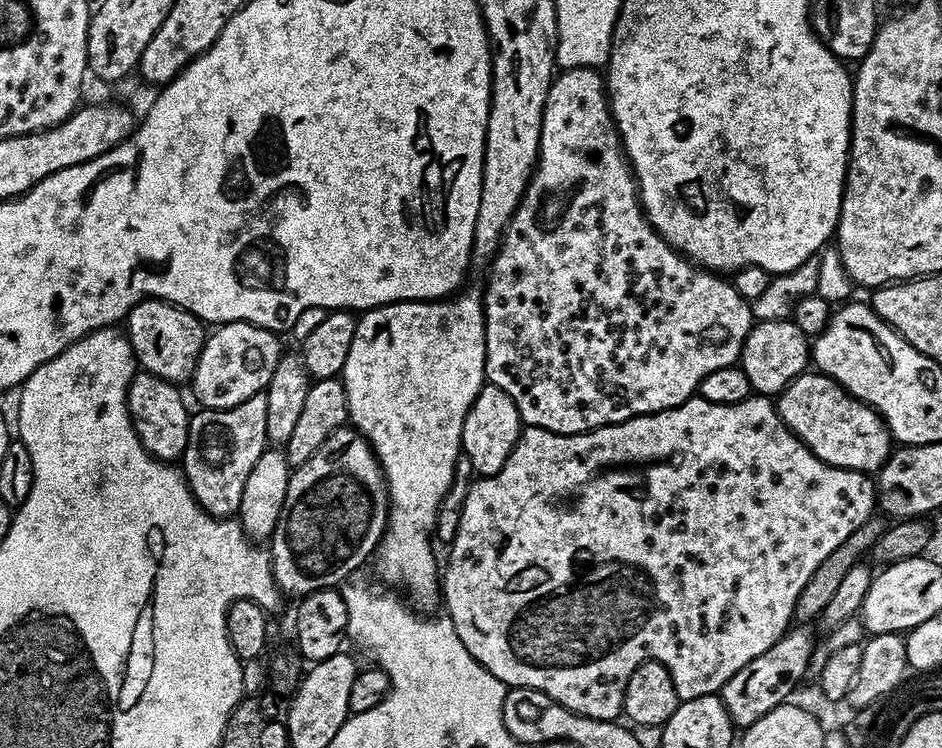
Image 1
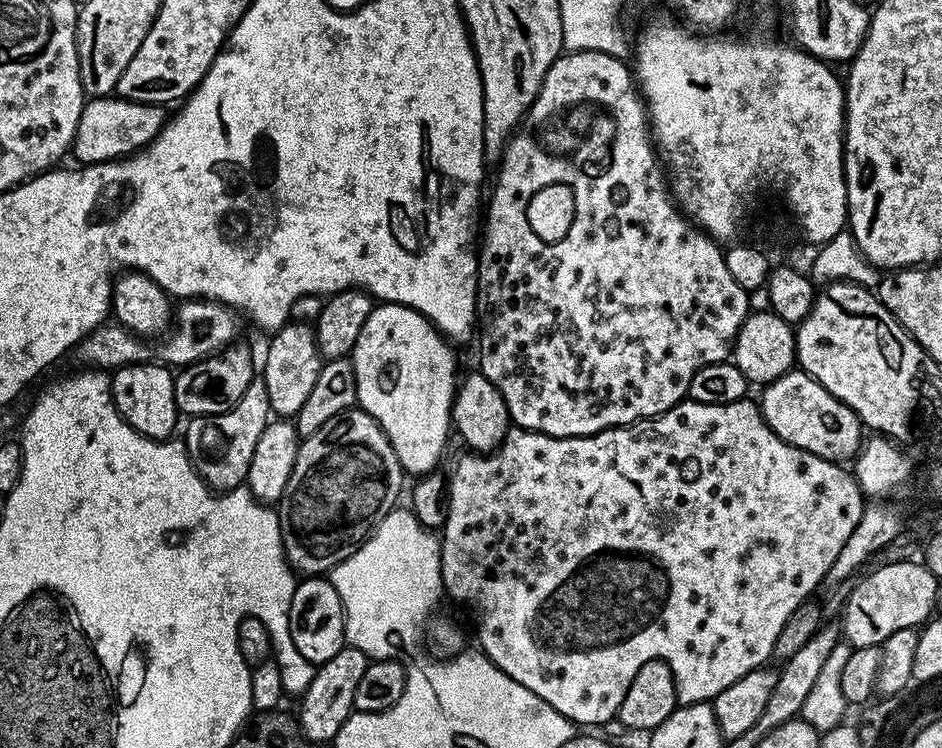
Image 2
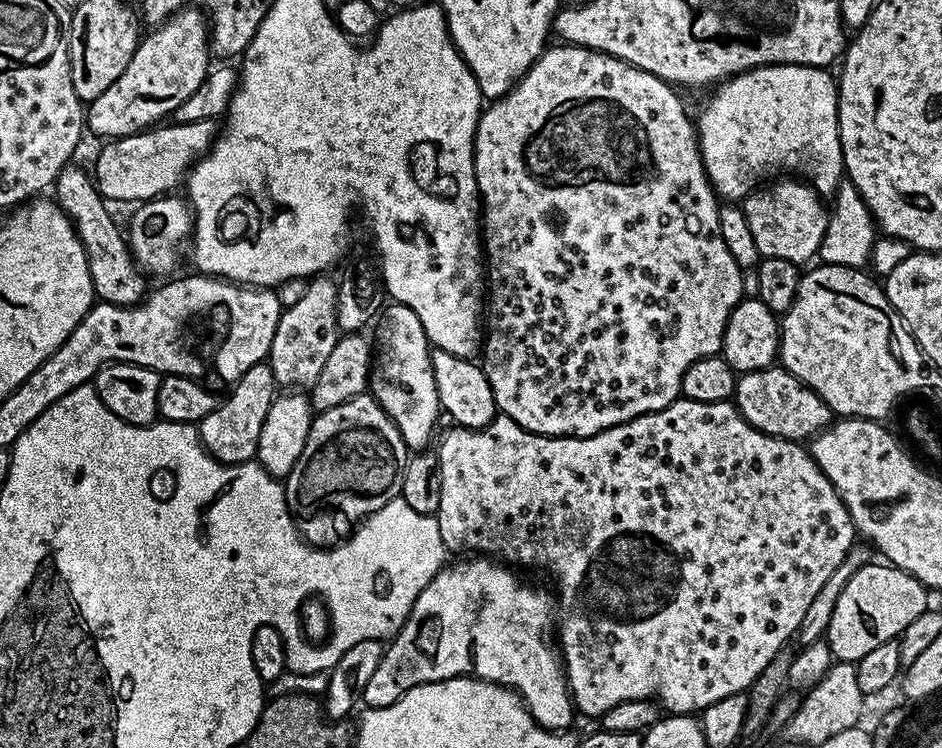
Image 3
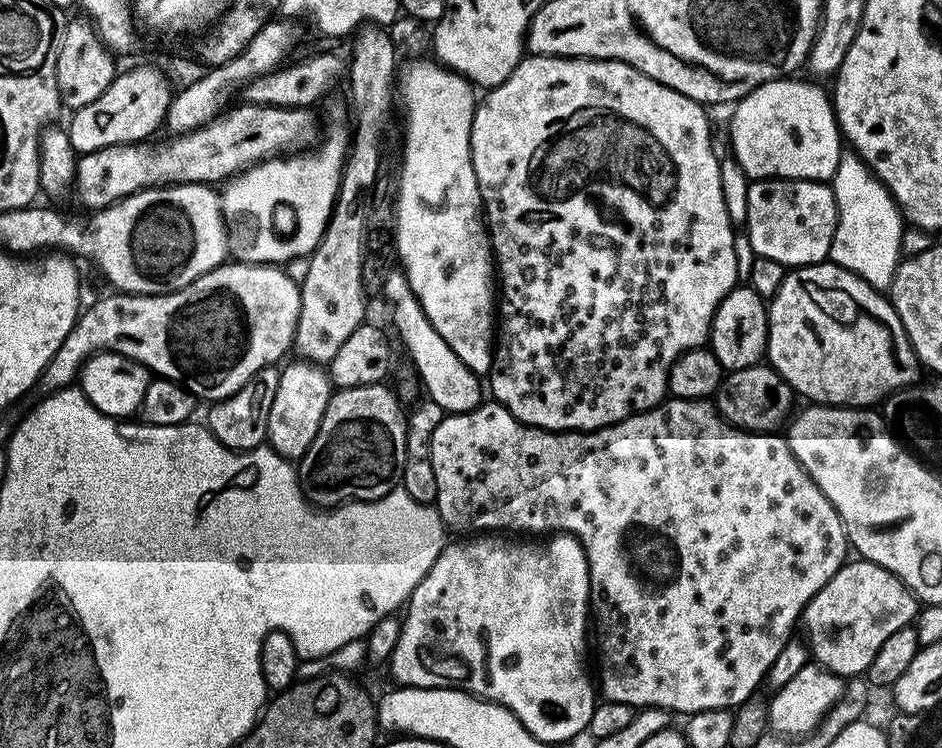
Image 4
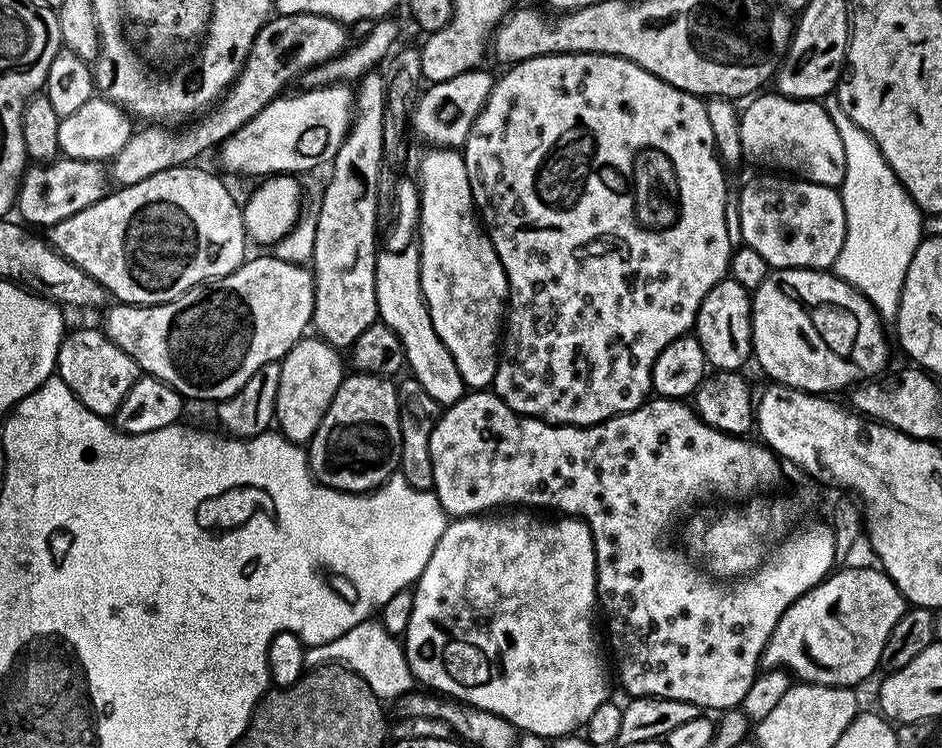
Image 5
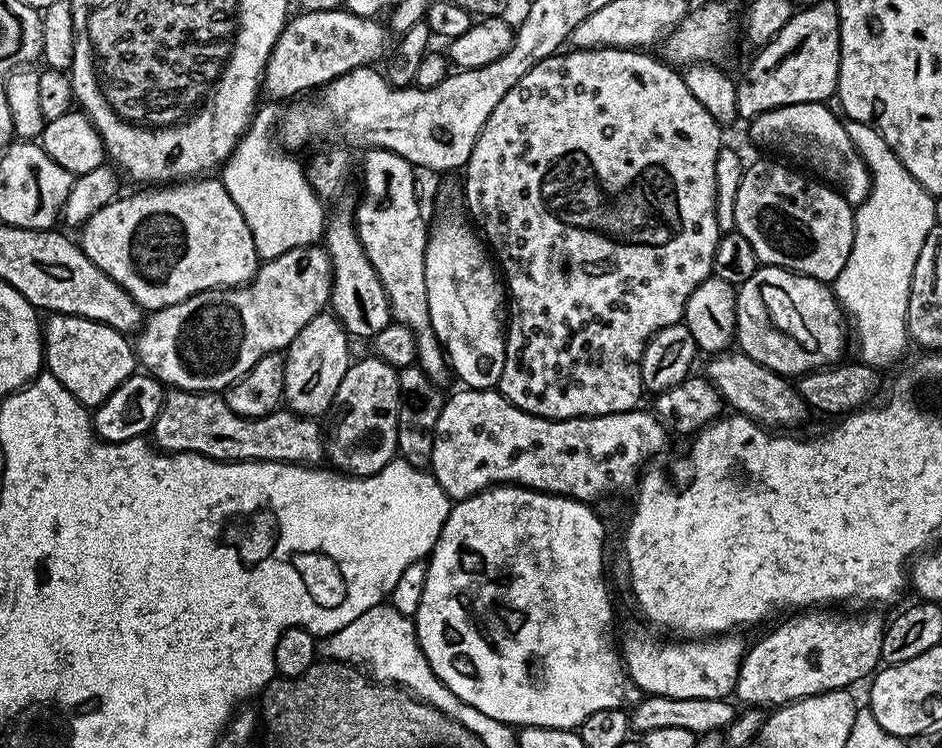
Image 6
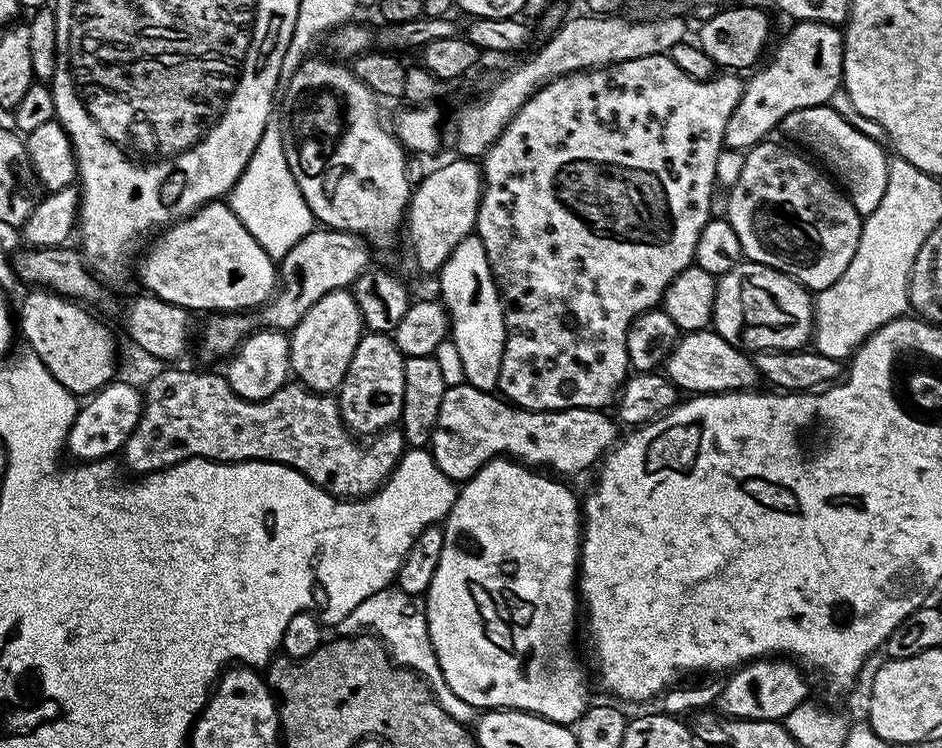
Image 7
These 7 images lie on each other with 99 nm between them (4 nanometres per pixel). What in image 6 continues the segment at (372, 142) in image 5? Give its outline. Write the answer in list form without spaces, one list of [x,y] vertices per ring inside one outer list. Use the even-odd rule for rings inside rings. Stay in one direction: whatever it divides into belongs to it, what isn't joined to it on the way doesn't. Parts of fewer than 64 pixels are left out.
[[[351,207],[340,208],[333,216],[331,213],[327,217],[322,244],[328,250],[328,257],[332,259],[332,315],[348,331],[349,337],[376,336],[378,330],[382,330],[382,326],[392,320],[392,311],[388,305],[386,290],[356,233],[356,217]]]

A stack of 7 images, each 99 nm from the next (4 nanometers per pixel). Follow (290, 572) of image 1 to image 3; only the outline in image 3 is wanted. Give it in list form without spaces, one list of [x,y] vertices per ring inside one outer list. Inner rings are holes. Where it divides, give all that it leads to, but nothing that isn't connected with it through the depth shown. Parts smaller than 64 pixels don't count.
[[[365,394],[358,398],[350,398],[330,410],[315,413],[312,418],[312,425],[310,426],[310,434],[306,438],[306,446],[302,446],[302,454],[298,457],[298,462],[294,462],[294,470],[290,470],[290,474],[283,481],[284,497],[288,503],[288,508],[292,512],[292,520],[296,523],[296,529],[300,531],[305,542],[317,548],[330,548],[347,540],[357,525],[364,521],[365,518],[373,516],[378,510],[382,510],[382,506],[386,506],[386,502],[399,497],[402,490],[404,468],[408,464],[409,459],[410,449],[404,444],[404,439],[398,430],[398,426],[386,414],[386,410],[382,410],[382,406],[370,394]]]

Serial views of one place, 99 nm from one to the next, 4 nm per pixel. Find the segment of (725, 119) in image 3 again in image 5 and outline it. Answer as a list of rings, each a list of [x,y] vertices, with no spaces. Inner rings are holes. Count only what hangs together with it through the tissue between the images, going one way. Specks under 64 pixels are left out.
[[[756,94],[747,101],[748,112],[746,110],[740,112],[740,133],[742,134],[742,150],[747,159],[757,160],[760,164],[769,164],[769,169],[779,170],[784,174],[791,174],[796,178],[809,180],[812,184],[826,184],[829,186],[839,186],[844,180],[844,155],[842,154],[842,138],[836,136],[836,127],[834,122],[828,120],[828,115],[822,111],[821,105],[816,102],[797,102],[789,96],[781,96],[779,94],[771,94],[772,96],[764,96],[765,94]]]

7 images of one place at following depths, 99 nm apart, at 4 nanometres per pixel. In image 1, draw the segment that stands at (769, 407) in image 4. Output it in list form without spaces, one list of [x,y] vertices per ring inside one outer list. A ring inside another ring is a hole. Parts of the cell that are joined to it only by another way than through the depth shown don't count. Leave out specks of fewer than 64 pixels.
[[[806,370],[775,397],[780,421],[822,462],[835,468],[876,474],[894,451],[883,416],[862,400],[855,400],[837,380],[819,370]]]

